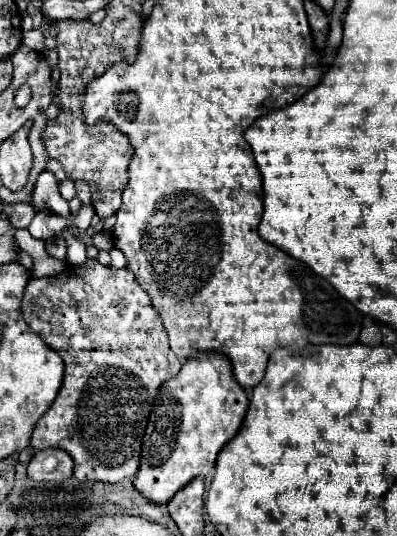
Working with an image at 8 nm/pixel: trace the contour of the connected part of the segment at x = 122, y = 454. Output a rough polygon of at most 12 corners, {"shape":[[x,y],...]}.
{"shape":[[131,270],[33,278],[23,320],[65,362],[31,436],[79,482],[139,470],[181,360]]}

